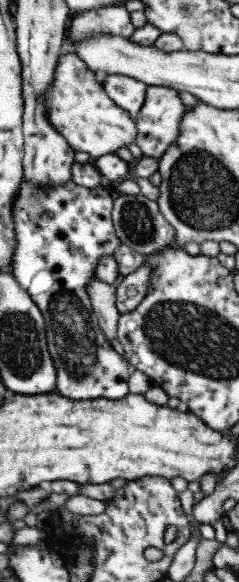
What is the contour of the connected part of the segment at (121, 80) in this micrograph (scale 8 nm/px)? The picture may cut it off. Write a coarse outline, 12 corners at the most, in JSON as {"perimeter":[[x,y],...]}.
{"perimeter":[[124,74],[104,75],[107,96],[136,122],[148,85]]}

